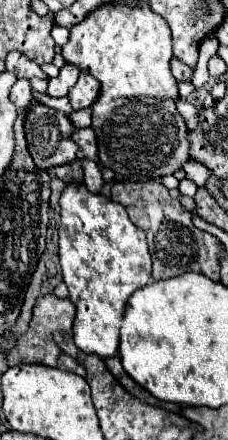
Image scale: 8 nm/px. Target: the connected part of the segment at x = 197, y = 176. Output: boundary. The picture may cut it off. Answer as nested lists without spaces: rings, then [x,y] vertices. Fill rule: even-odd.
[[[186,162],[186,178],[190,178],[192,182],[196,182],[198,186],[204,186],[208,180],[210,180],[210,176],[212,176],[212,170],[210,168],[206,168],[202,162]]]

